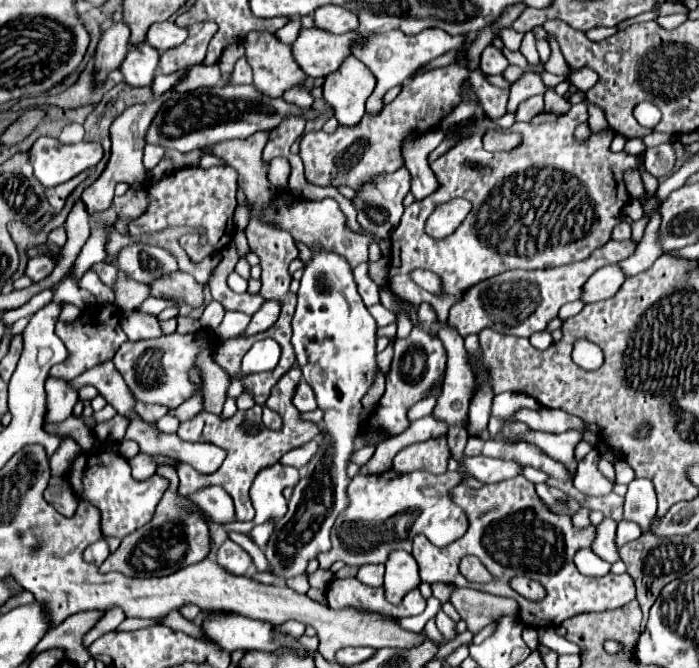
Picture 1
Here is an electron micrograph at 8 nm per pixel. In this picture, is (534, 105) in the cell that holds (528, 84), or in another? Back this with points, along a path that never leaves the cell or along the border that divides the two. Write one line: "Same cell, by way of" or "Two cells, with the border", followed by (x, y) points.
Two cells, with the border (515, 112), (518, 109), (518, 106), (521, 102), (524, 102), (532, 96), (543, 95)

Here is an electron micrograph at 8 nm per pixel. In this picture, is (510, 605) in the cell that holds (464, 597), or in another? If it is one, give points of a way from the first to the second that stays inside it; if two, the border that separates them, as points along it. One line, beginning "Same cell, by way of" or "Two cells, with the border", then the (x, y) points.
Same cell, by way of (487, 600)

